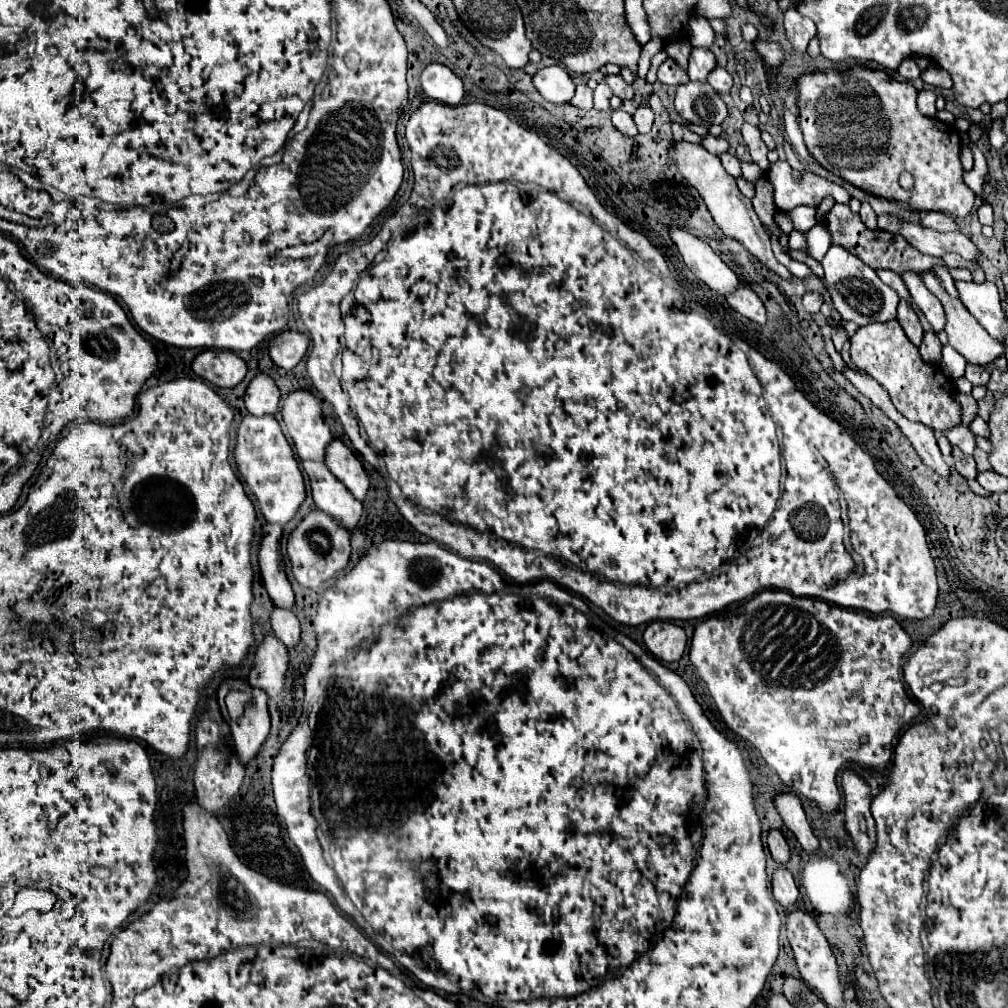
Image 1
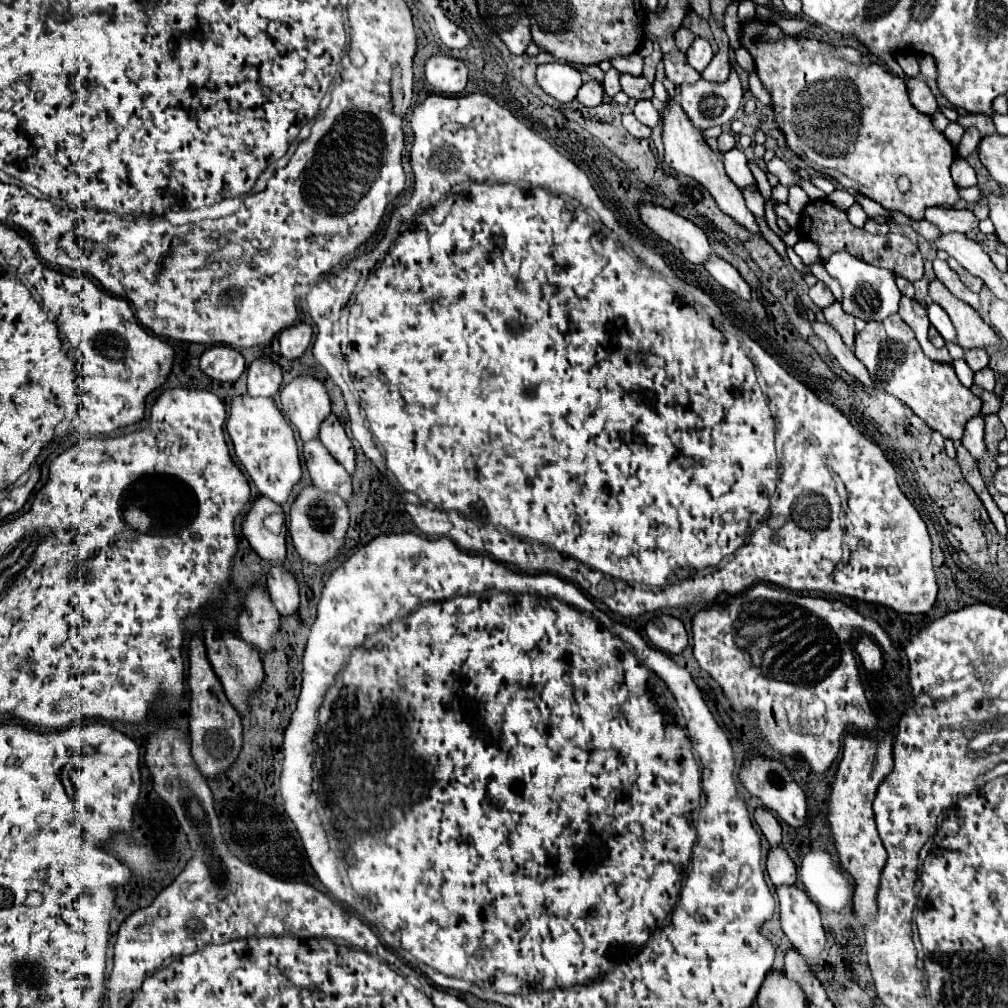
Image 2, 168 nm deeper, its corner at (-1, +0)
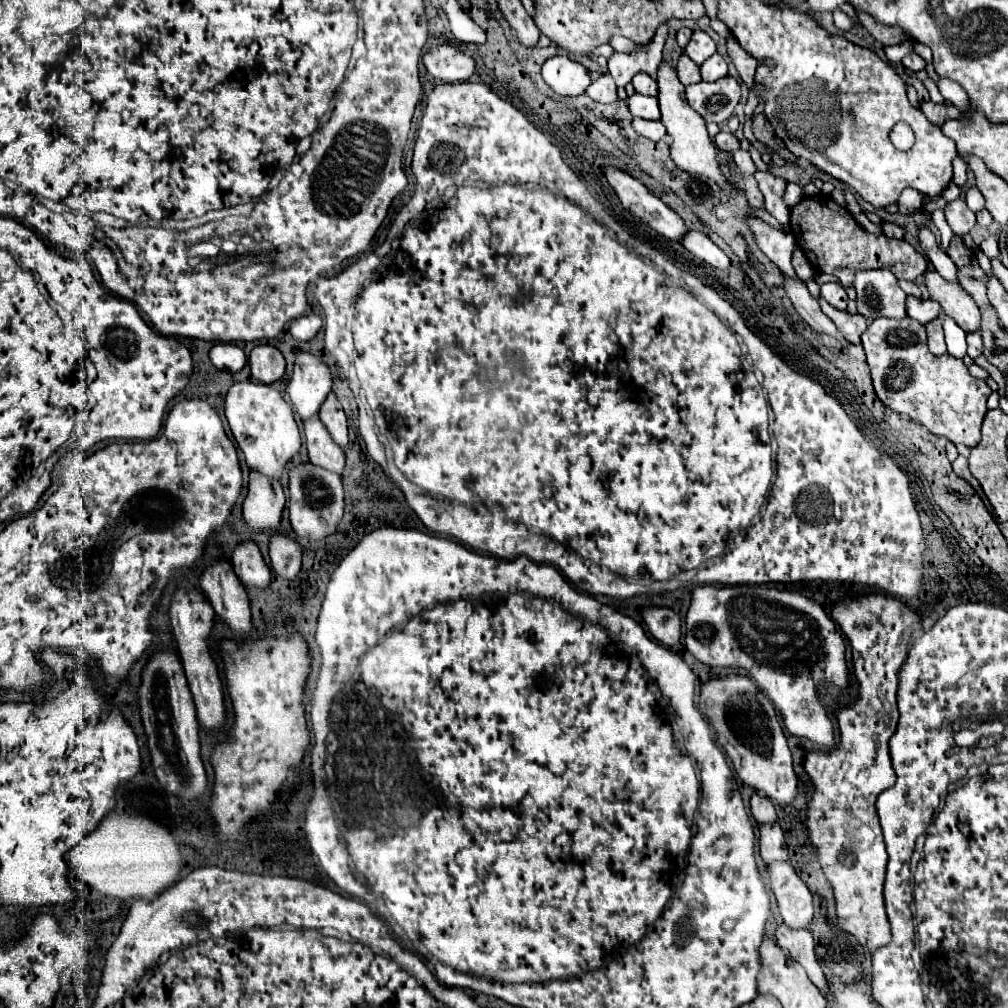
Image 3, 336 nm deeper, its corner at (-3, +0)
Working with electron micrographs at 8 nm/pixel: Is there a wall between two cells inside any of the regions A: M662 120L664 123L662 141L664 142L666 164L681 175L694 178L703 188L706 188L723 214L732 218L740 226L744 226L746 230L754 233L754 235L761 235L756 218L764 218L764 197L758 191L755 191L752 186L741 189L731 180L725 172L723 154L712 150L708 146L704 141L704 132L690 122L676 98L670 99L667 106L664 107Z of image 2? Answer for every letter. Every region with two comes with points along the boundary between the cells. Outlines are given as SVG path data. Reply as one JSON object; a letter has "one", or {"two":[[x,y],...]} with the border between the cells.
{"A":{"two":[[742,189],[745,205],[755,218]]}}

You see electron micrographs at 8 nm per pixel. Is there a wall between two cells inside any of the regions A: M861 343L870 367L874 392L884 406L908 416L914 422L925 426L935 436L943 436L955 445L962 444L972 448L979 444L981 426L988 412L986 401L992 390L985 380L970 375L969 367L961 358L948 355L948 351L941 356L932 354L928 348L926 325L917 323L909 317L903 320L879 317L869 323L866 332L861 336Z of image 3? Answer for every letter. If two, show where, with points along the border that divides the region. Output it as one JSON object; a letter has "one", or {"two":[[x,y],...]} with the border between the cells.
{"A":"one"}

